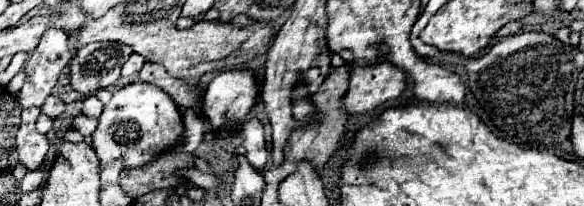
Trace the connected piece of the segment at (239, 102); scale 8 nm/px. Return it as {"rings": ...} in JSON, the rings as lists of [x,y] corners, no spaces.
{"rings":[[[253,70],[219,72],[205,90],[203,114],[213,128],[223,128],[245,118],[257,102],[259,84]]]}

